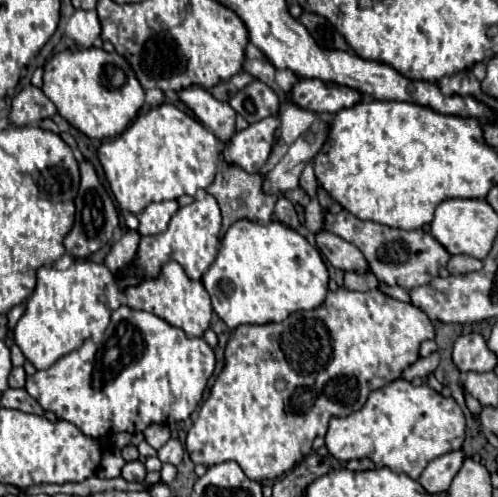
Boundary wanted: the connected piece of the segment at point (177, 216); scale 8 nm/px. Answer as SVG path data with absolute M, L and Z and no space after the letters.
M206 193L202 199L194 199L190 205L180 207L174 213L174 217L170 219L166 231L142 237L138 255L136 255L132 267L126 269L126 279L118 281L120 289L124 289L126 285L138 285L142 281L142 275L156 277L160 267L164 263L168 263L170 259L178 261L184 267L184 271L188 273L190 279L200 279L204 275L204 271L214 263L214 257L218 253L220 227L222 227L220 207L218 207L218 203L212 195Z

